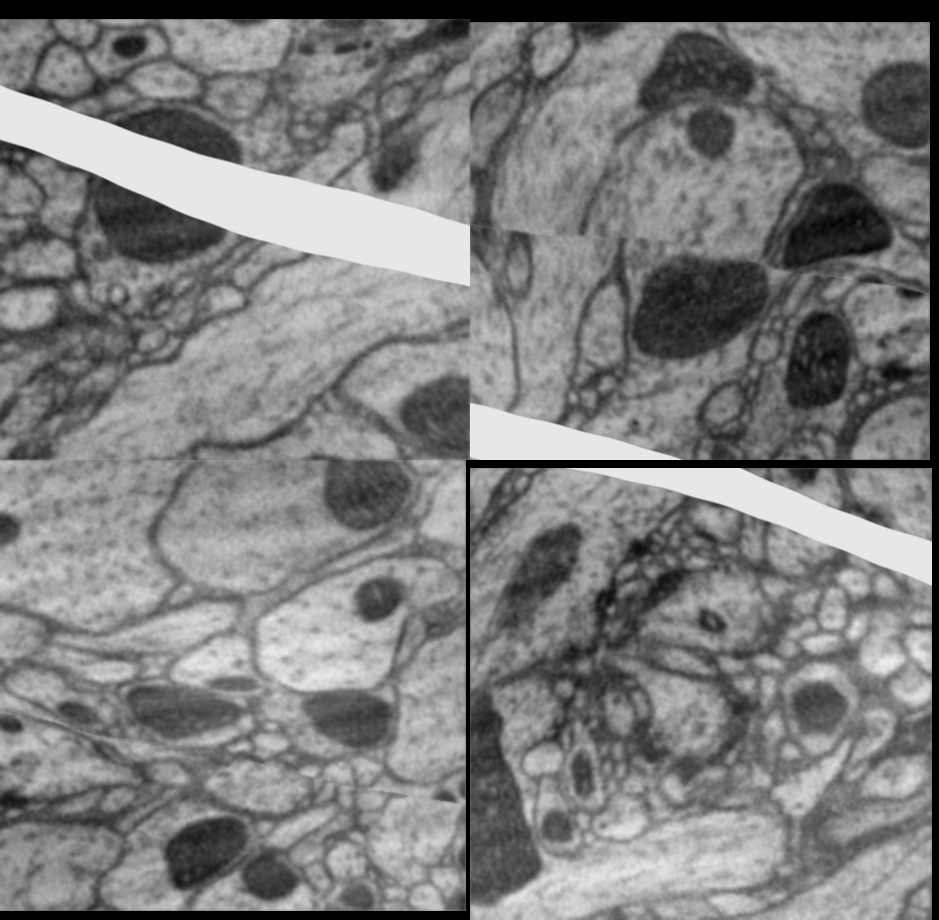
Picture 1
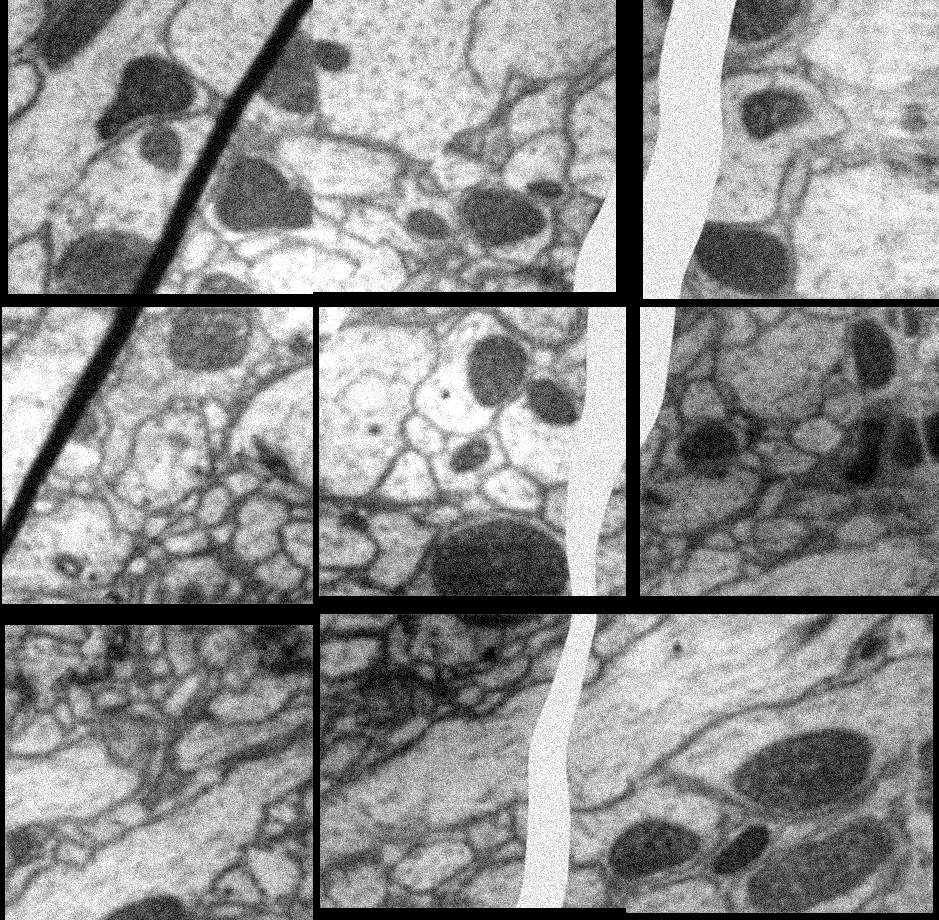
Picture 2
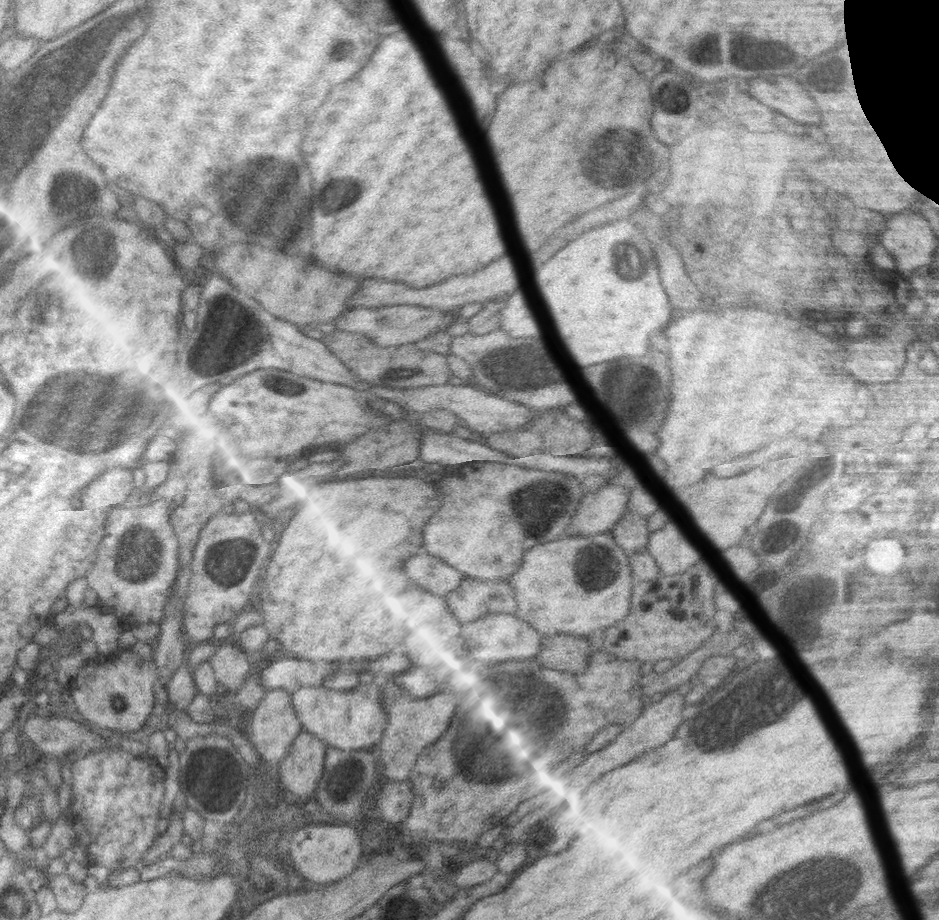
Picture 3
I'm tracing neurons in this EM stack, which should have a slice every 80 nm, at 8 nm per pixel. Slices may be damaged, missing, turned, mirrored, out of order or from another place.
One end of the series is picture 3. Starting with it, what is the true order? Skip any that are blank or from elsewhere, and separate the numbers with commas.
3, 1, 2

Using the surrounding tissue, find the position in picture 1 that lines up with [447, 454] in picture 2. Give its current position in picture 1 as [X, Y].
[105, 45]

